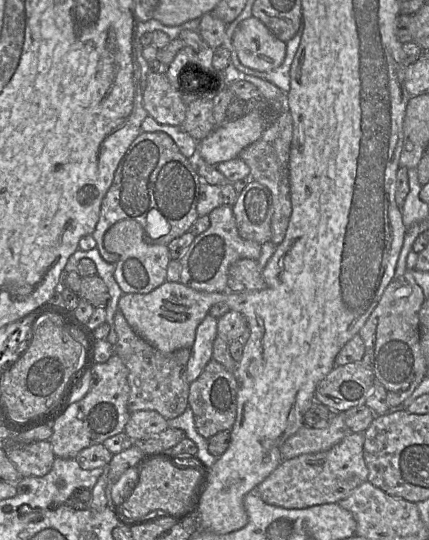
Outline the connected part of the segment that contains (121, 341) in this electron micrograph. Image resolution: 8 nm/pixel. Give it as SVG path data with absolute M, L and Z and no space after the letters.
M119 309L114 315L114 327L117 334L114 350L128 370L130 394L127 408L129 412L153 410L167 420L181 415L189 406L187 364L191 356L191 349L180 349L173 353L159 351L131 328Z

